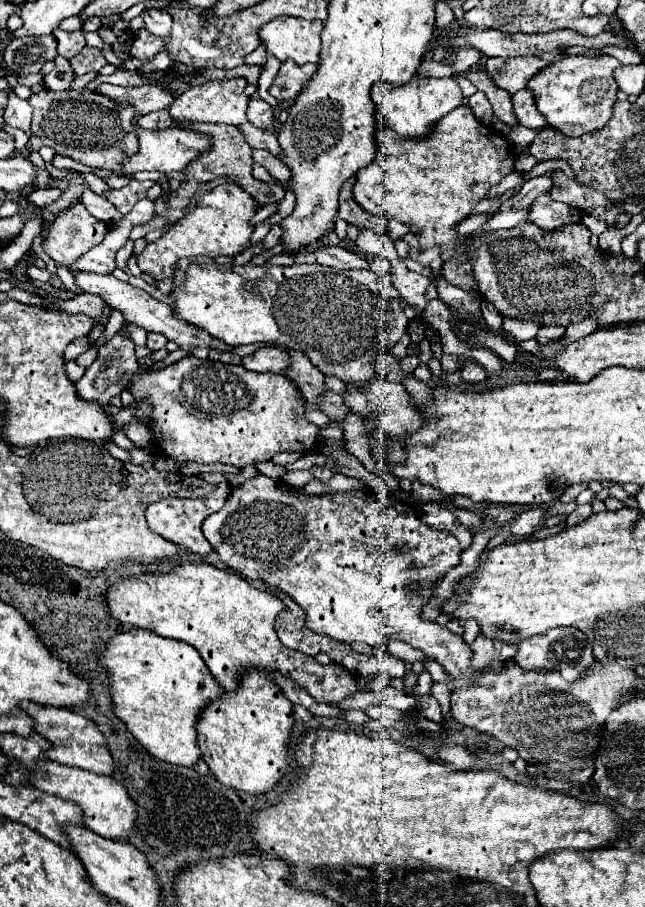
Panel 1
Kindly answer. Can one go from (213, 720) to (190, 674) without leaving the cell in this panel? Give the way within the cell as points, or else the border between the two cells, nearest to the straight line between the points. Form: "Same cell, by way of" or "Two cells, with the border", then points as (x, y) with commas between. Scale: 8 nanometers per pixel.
Two cells, with the border (202, 759), (203, 753), (198, 743), (197, 724), (200, 722), (200, 717), (204, 715), (205, 708), (210, 706), (210, 703), (220, 700), (226, 691)

